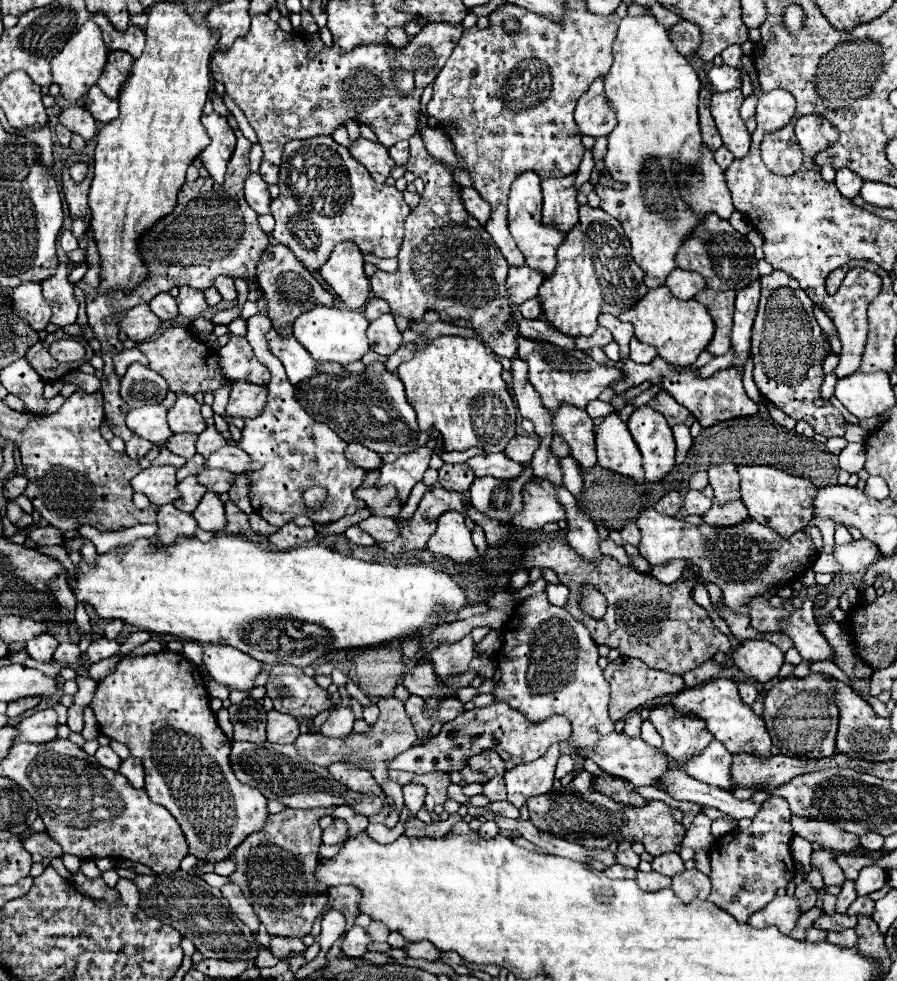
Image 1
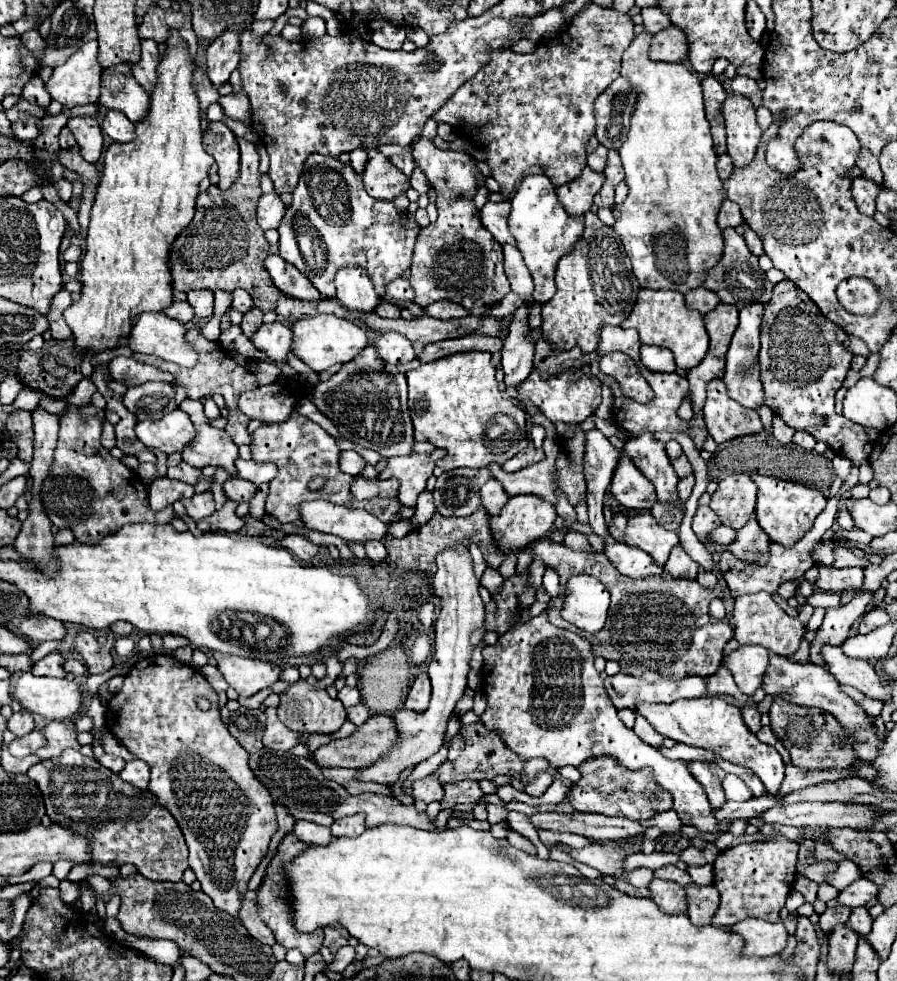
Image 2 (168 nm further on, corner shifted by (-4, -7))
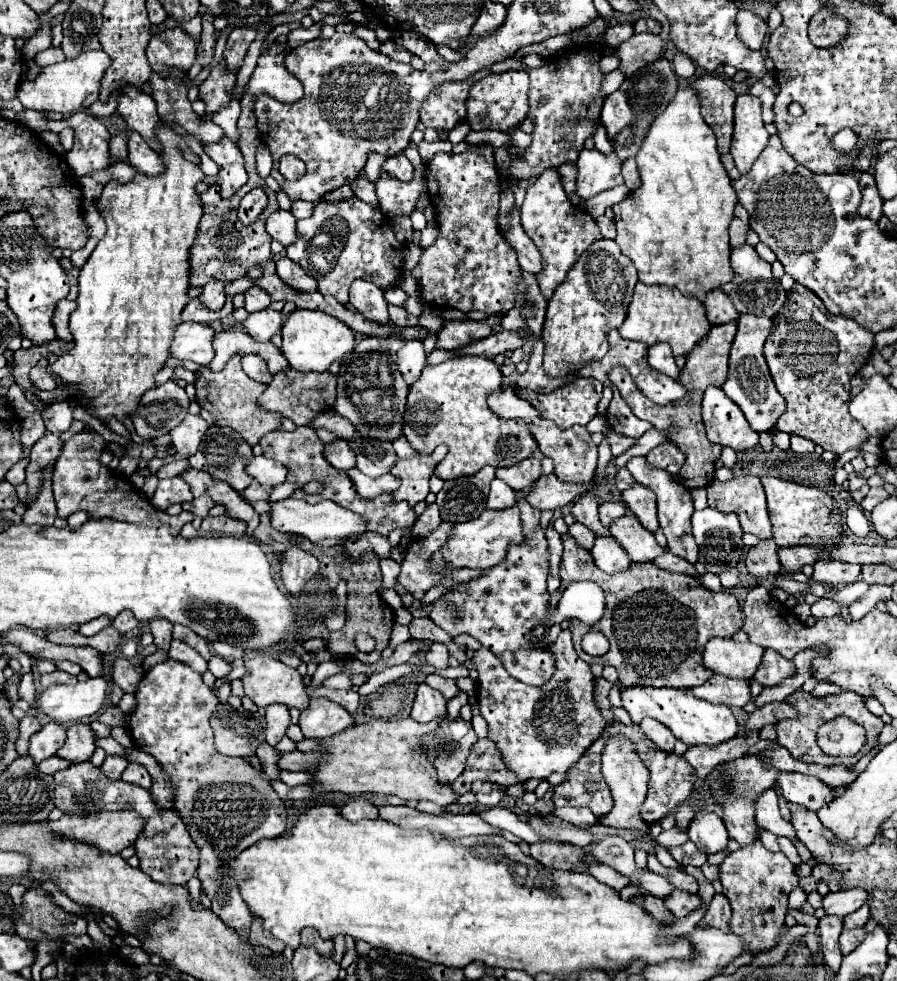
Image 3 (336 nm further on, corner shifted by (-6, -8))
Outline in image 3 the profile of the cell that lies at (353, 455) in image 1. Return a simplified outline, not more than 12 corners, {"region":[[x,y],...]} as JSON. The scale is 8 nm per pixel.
{"region":[[345,440],[325,444],[325,458],[337,470],[357,464]]}

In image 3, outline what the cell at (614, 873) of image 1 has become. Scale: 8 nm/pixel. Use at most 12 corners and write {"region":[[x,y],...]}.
{"region":[[643,894],[643,908],[657,920],[673,920],[671,912],[651,894]]}

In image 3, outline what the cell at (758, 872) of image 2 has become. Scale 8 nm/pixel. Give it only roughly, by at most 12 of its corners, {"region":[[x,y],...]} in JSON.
{"region":[[761,840],[719,864],[731,932],[771,950],[799,884]]}

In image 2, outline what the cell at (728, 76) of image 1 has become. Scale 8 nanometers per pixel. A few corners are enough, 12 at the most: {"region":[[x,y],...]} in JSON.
{"region":[[749,77],[731,81],[733,93],[749,97],[757,109],[763,105],[763,91]]}

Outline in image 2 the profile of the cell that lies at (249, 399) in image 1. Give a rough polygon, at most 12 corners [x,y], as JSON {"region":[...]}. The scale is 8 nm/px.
{"region":[[279,377],[239,397],[249,419],[283,423],[313,387]]}

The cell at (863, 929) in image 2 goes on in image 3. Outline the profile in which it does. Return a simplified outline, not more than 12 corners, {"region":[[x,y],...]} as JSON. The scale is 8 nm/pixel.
{"region":[[865,928],[843,930],[841,952],[849,954],[861,944]]}

